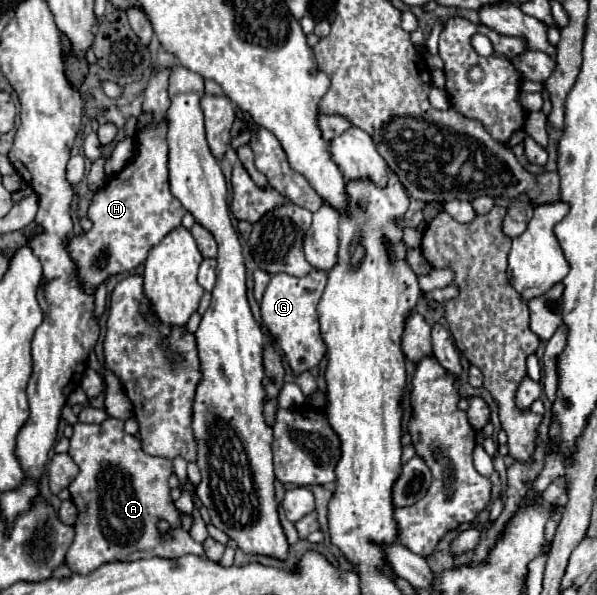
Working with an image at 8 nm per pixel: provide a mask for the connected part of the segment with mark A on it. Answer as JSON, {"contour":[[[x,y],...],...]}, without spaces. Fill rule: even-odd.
{"contour":[[[106,419],[100,425],[76,423],[68,455],[80,469],[68,487],[72,503],[78,509],[78,519],[74,523],[76,537],[66,551],[66,565],[70,571],[86,575],[110,561],[136,561],[150,557],[178,559],[188,553],[204,553],[202,545],[180,525],[174,525],[164,535],[160,533],[158,521],[180,519],[168,487],[172,461],[146,455],[140,441],[122,429],[120,419]]]}

